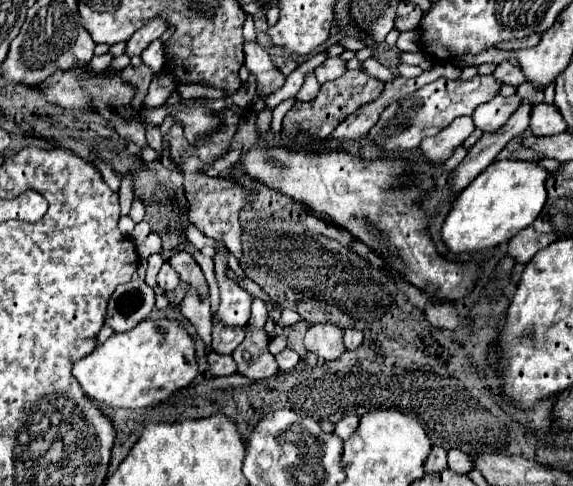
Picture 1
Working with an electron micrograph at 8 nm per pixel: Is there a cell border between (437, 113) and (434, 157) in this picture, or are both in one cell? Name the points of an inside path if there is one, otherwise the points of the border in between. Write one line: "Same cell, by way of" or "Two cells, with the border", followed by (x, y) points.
Two cells, with the border (417, 151), (422, 140), (437, 136), (446, 126), (449, 126), (459, 117), (471, 116)

